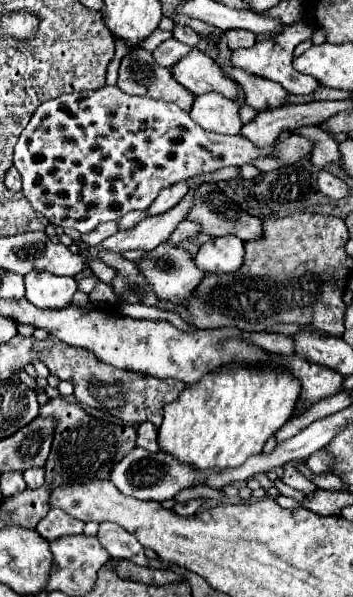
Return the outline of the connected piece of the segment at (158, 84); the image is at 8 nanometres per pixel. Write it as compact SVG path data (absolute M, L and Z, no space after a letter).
M135 50L121 60L117 86L125 94L157 98L165 102L175 102L185 112L191 110L195 96L187 92L179 82L173 80L169 68L159 66L149 50Z

